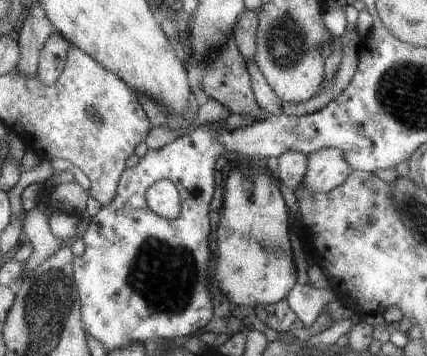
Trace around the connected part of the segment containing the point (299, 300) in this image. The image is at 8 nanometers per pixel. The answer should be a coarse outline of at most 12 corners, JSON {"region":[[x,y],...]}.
{"region":[[297,283],[285,300],[309,329],[323,305],[337,299],[329,287]]}

